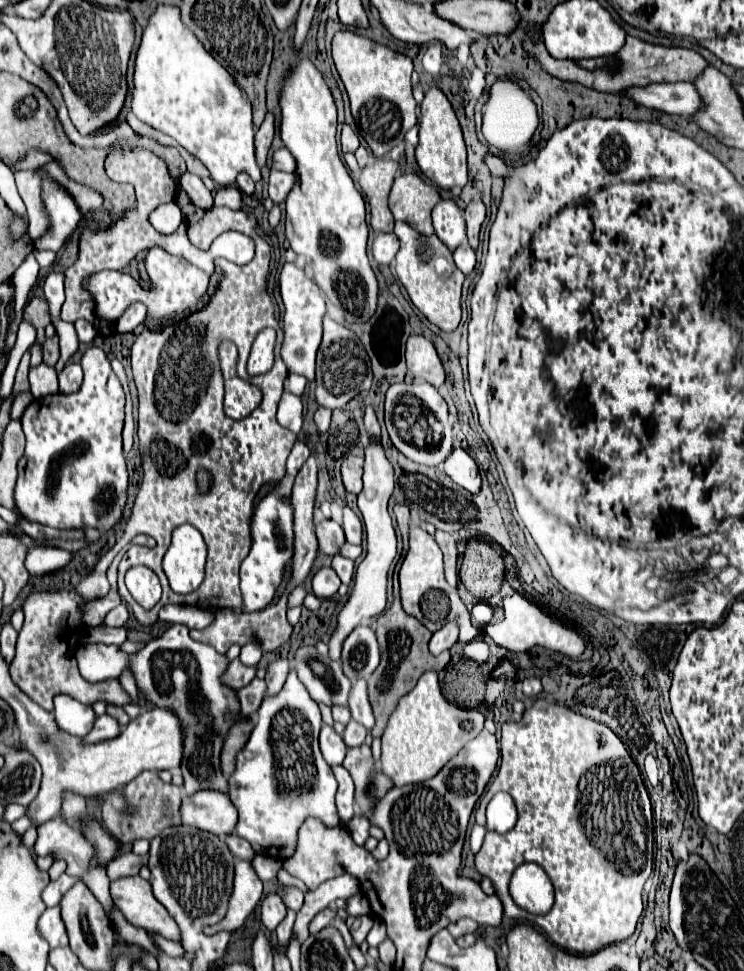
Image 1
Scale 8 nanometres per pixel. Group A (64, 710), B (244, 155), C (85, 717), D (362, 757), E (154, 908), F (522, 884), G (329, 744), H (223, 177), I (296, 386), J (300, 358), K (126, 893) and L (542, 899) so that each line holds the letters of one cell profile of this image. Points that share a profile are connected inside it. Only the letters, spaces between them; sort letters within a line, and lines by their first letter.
A C
B H
D
E K
F L
G
I
J

